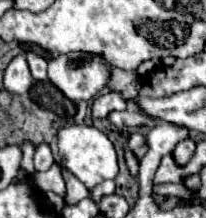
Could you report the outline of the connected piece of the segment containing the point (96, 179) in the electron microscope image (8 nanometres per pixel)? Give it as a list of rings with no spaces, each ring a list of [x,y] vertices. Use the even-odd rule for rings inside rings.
[[[65,126],[59,130],[59,154],[61,154],[61,166],[71,170],[89,190],[101,184],[103,180],[113,180],[119,174],[117,166],[117,152],[113,142],[107,138],[105,132],[101,132],[95,126]]]

